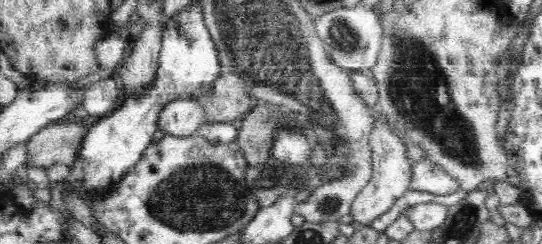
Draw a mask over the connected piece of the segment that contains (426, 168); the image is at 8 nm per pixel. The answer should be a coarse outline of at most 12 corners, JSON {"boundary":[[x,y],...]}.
{"boundary":[[428,159],[412,161],[408,186],[444,195],[458,181]]}

